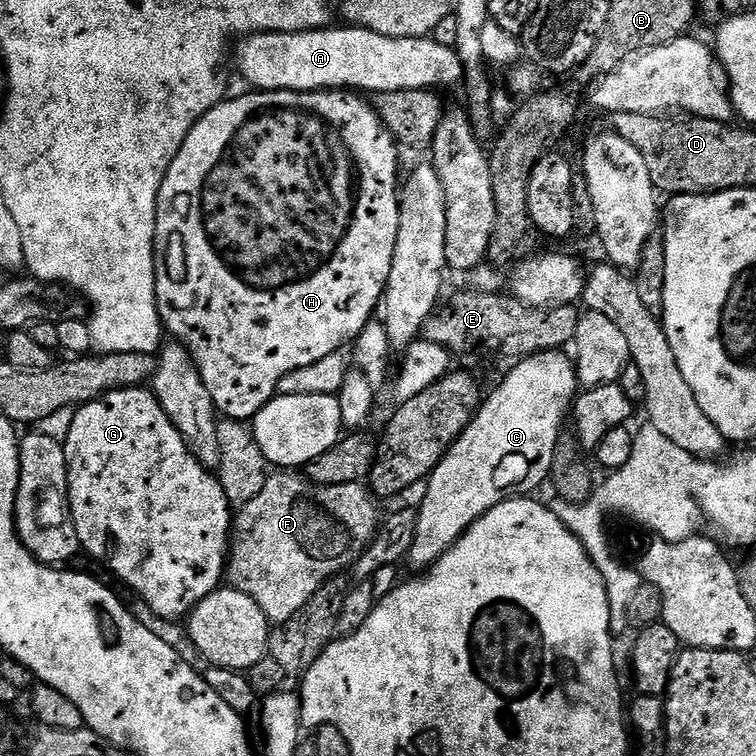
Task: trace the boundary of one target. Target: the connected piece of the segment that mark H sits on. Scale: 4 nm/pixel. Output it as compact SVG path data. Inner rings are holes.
M259 90L245 91L245 96L236 96L225 98L216 104L211 110L192 127L190 134L182 142L178 154L170 162L170 166L164 175L162 186L158 190L156 199L156 229L153 232L152 250L154 256L154 273L156 288L156 310L160 315L160 322L165 333L168 332L173 341L177 344L183 344L185 351L192 357L197 371L200 372L200 378L206 390L210 394L212 403L216 406L216 411L221 417L229 420L238 420L248 422L253 419L255 413L261 412L264 405L277 395L276 387L278 382L286 374L298 370L302 366L310 366L326 354L334 354L343 349L343 344L355 341L356 337L368 327L377 311L380 303L380 297L384 295L384 283L388 280L389 264L393 258L393 244L396 241L398 218L400 217L400 197L398 195L398 180L396 184L396 151L398 145L392 139L392 135L384 129L384 123L380 120L380 115L376 113L375 107L368 104L363 95L357 94L352 90L321 90L319 92L262 92Z

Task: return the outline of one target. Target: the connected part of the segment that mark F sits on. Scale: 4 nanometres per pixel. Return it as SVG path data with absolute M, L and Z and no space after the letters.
M280 470L269 475L262 494L246 502L235 513L226 557L226 580L231 587L254 598L273 625L279 626L294 618L319 588L337 575L340 559L356 547L363 549L377 532L382 515L376 509L377 497L363 483L326 486L309 480L307 475Z

